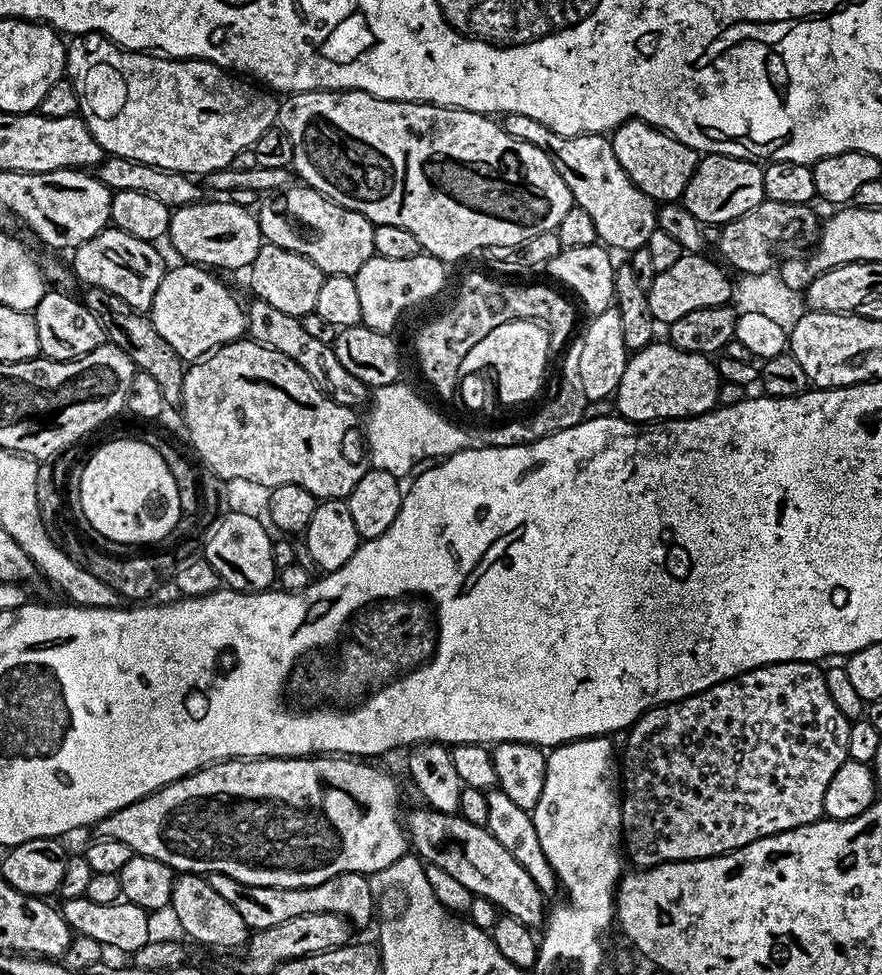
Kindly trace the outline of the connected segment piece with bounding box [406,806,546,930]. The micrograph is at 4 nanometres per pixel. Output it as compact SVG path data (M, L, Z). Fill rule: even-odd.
M421 806L406 816L406 835L410 848L425 865L440 867L460 882L473 896L486 898L505 916L518 918L530 929L536 930L545 923L545 893L534 886L534 878L514 862L510 850L489 834L483 824L471 824L460 815L438 812L432 807Z

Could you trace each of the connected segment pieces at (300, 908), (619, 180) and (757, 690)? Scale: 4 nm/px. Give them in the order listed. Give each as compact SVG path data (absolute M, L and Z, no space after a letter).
M343 872L326 882L318 882L318 886L305 888L275 888L274 886L250 886L230 878L230 874L207 873L207 880L234 910L242 917L242 922L250 930L278 926L288 919L299 915L318 914L319 912L333 912L336 916L343 916L349 925L357 929L364 928L372 920L372 900L374 894L370 890L368 876L362 872Z
M513 112L503 117L502 127L506 134L510 134L510 138L530 142L548 155L562 182L566 182L575 207L586 210L586 214L594 222L596 238L601 245L612 250L621 248L624 254L630 254L634 249L647 245L650 234L658 227L657 205L646 194L642 194L642 190L638 190L638 186L628 177L626 170L618 166L612 141L607 135L563 136L534 118L526 118L526 114Z
M787 660L777 664L763 664L761 668L751 668L731 680L723 680L721 684L710 686L684 700L674 704L661 704L649 708L643 716L639 716L627 729L628 741L622 748L622 799L620 802L620 826L622 829L622 848L633 860L633 865L640 868L652 868L656 864L673 864L679 860L705 860L711 856L724 856L727 852L738 850L755 840L773 836L786 830L794 830L798 826L813 824L824 816L826 802L826 786L830 786L830 778L834 778L838 766L842 766L848 757L848 739L851 723L834 706L834 698L830 698L830 690L826 690L825 669L819 663L807 660Z

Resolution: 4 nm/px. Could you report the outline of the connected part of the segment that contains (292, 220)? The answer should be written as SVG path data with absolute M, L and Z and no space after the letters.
M289 186L279 192L267 193L259 201L258 219L260 221L260 235L267 243L282 246L282 250L294 250L294 254L302 254L302 258L310 258L314 266L318 266L329 276L355 277L362 266L371 256L376 255L374 250L374 225L362 214L344 208L333 200L327 200L318 190L307 186Z

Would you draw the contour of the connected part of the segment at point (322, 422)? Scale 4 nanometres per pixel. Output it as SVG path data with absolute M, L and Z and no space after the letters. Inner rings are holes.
M241 338L231 340L229 344L224 344L220 348L208 353L207 356L189 363L184 369L184 381L182 382L182 398L178 405L179 411L184 411L184 424L188 427L188 436L192 439L192 448L200 455L200 460L216 476L221 476L221 481L227 481L232 478L246 478L247 481L261 483L270 489L278 486L302 486L302 490L310 490L310 494L320 500L343 500L358 486L358 478L366 471L366 464L363 459L355 460L348 456L344 449L344 439L352 432L352 427L356 424L357 413L353 409L335 404L330 397L324 395L324 391L316 385L294 361L288 360L282 354L270 350L261 344L255 344L253 340Z

